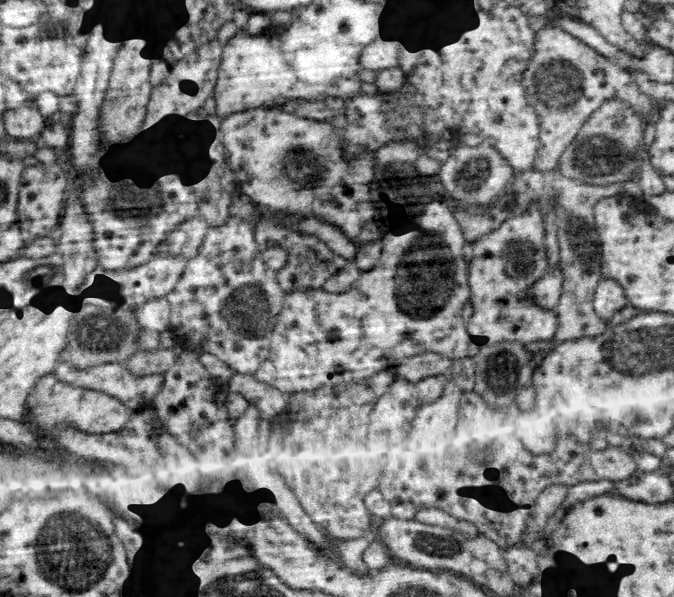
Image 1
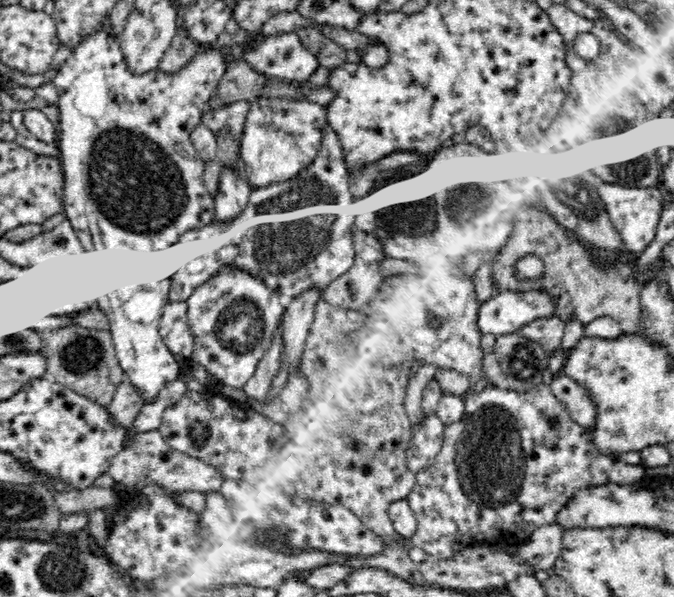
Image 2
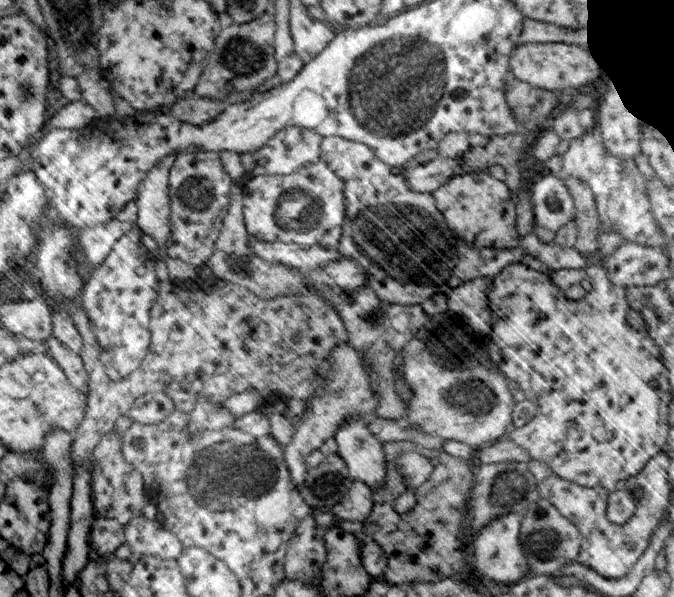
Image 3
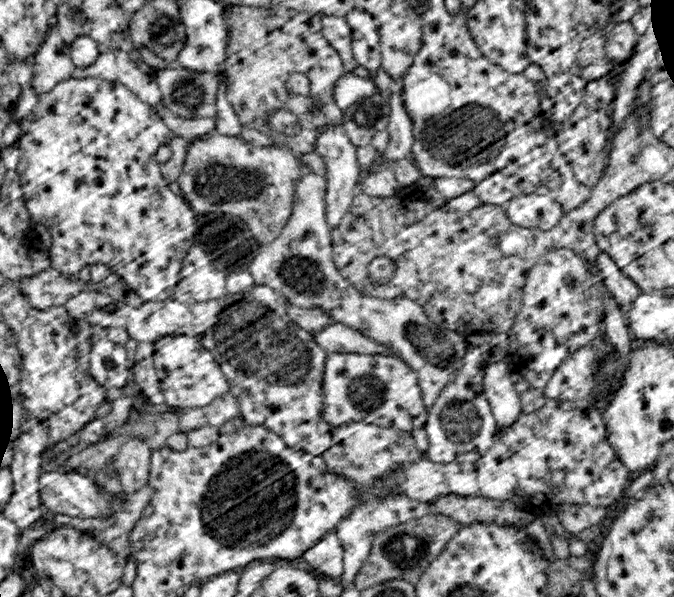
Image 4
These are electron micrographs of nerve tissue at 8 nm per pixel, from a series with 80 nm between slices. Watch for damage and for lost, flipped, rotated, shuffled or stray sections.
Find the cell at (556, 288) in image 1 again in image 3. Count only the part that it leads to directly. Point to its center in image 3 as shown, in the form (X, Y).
(364, 457)

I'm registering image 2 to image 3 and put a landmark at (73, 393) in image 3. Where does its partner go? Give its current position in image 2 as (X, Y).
(376, 591)

